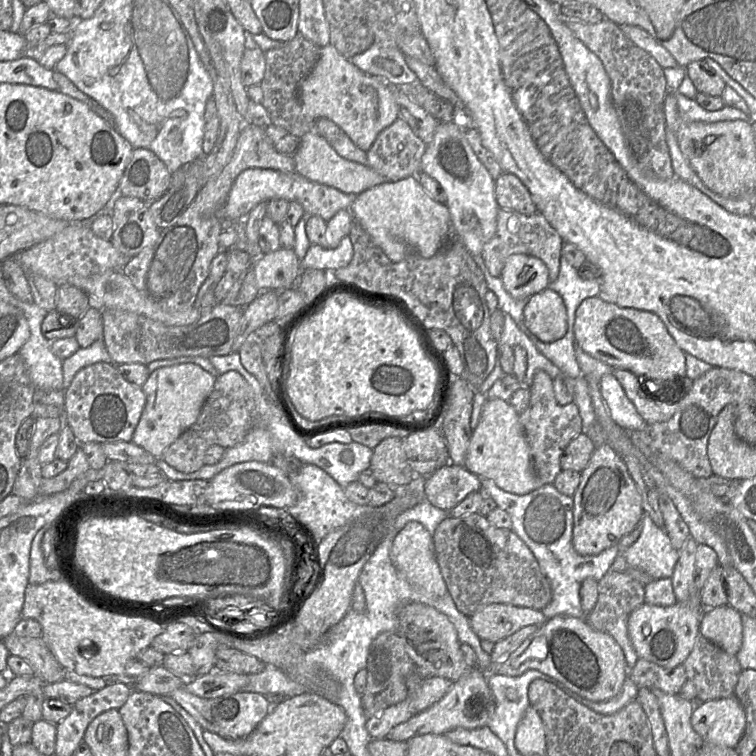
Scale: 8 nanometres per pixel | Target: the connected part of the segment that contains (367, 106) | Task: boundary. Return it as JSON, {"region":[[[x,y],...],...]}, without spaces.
{"region":[[[328,44],[321,48],[314,68],[301,82],[298,97],[306,115],[313,119],[331,120],[359,149],[367,152],[379,133],[398,119],[395,89],[399,88],[384,77],[363,72]]]}

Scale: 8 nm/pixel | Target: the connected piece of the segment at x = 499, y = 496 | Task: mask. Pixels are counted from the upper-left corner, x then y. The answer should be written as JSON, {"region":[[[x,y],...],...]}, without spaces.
{"region":[[[481,478],[482,491],[509,514],[512,531],[529,547],[552,588],[552,600],[543,609],[547,619],[558,615],[586,619],[580,600],[583,581],[593,578],[600,581],[610,571],[620,549],[614,545],[598,555],[583,556],[573,547],[573,497],[560,493],[553,483],[525,494],[517,495],[499,488],[492,480]]]}

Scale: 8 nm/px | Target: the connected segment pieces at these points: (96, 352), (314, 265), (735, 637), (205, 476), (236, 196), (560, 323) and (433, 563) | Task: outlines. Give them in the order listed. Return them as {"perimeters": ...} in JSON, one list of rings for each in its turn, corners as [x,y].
{"perimeters":[[[[103,339],[95,341],[89,347],[80,347],[75,354],[63,360],[64,390],[69,387],[74,376],[80,369],[97,362],[106,362],[115,366],[119,365],[110,357]]],[[[349,235],[341,239],[335,248],[312,244],[306,255],[301,259],[303,269],[319,269],[335,271],[347,266],[353,257],[353,246]]],[[[729,605],[706,609],[700,624],[700,635],[730,655],[737,655],[743,644],[741,613]]],[[[255,420],[254,426],[245,438],[237,445],[226,448],[221,460],[213,465],[204,465],[191,473],[180,472],[171,467],[161,458],[156,458],[157,464],[166,472],[169,480],[206,480],[210,481],[223,469],[241,462],[271,462],[269,432],[265,429],[265,420]]],[[[250,168],[241,172],[219,210],[219,217],[233,221],[245,218],[259,203],[272,199],[285,199],[301,204],[306,212],[328,222],[338,211],[349,210],[357,195],[346,194],[330,186],[313,182],[297,172],[285,173],[272,169]]],[[[550,288],[532,295],[523,311],[527,329],[543,342],[554,342],[567,332],[567,311],[562,297]]],[[[415,521],[408,522],[397,533],[393,540],[389,556],[395,569],[409,583],[438,597],[442,597],[448,593],[445,580],[436,560],[432,536],[421,523]]]]}

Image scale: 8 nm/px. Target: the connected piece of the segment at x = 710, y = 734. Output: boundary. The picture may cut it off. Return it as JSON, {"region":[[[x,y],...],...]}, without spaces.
{"region":[[[732,695],[701,703],[692,713],[691,725],[705,743],[735,748],[744,734],[746,715]]]}

